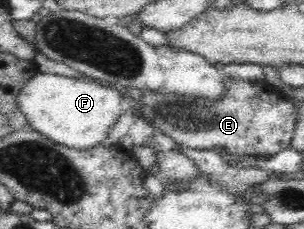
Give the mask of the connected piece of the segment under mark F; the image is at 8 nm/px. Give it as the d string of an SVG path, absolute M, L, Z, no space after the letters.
M38 72L19 90L18 108L26 116L29 128L42 134L43 138L74 150L92 150L106 140L111 126L126 111L119 91L85 77Z

